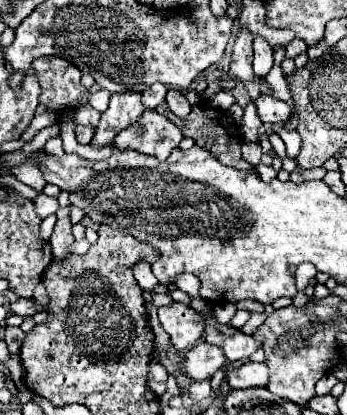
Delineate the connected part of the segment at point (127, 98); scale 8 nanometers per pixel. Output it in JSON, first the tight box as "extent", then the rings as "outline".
{"extent":[92,93,144,147],"outline":[[[114,93],[110,97],[110,107],[106,113],[102,113],[100,125],[96,127],[96,135],[92,139],[94,147],[102,145],[112,145],[114,147],[114,135],[118,131],[126,129],[138,115],[142,115],[144,105],[142,105],[142,93]]]}

